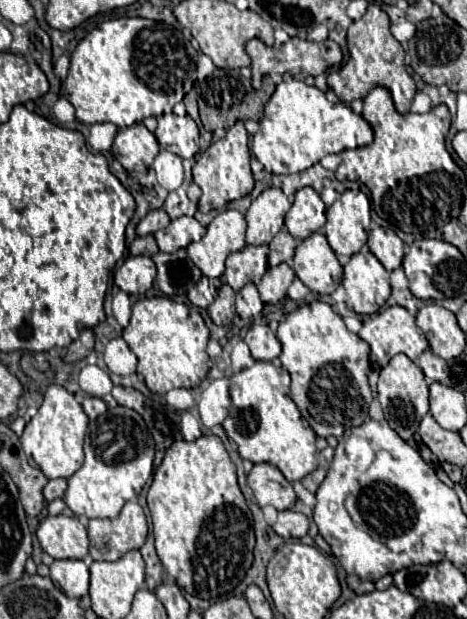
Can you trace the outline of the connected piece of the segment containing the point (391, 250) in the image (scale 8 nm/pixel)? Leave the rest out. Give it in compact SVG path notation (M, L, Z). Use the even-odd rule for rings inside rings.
M374 227L368 233L368 247L376 255L376 259L386 267L386 271L394 271L402 265L404 243L392 229Z

